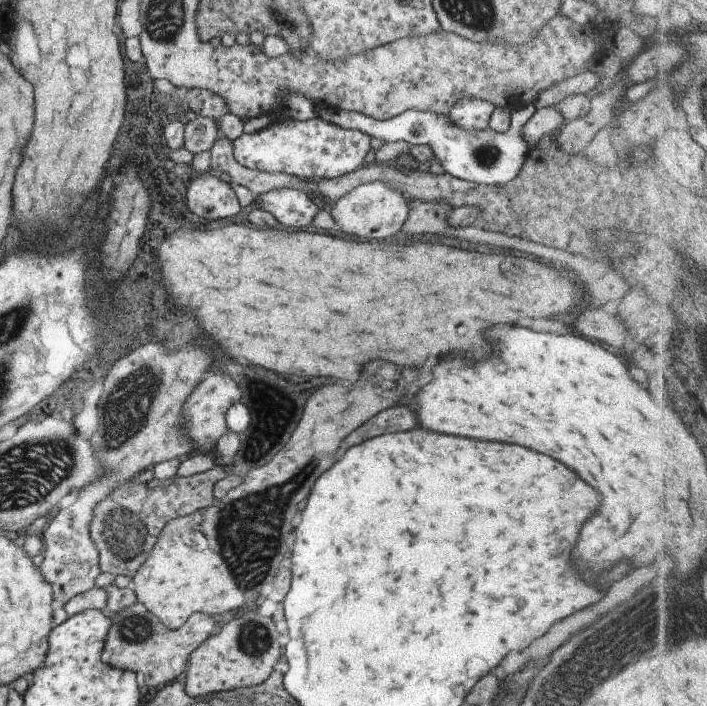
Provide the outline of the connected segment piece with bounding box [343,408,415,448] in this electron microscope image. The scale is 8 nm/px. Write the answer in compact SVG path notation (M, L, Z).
M389 408L379 412L377 416L373 416L371 420L367 420L365 424L361 424L357 430L353 430L345 440L343 446L353 446L359 444L371 436L379 436L385 432L399 432L399 430L409 430L413 428L415 420L413 420L413 412L409 408Z

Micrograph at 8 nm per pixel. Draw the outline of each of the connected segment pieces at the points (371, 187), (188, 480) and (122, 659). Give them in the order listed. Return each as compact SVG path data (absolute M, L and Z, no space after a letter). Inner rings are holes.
M371 182L357 186L341 196L339 200L335 200L329 214L343 234L383 240L393 236L405 224L405 218L409 212L409 200L411 200L410 197L405 197L405 194L397 188L387 186L385 182L383 184Z
M214 466L191 476L173 474L167 480L155 478L145 484L135 479L117 484L111 494L95 504L93 518L89 520L89 536L98 548L100 570L131 579L135 570L143 564L163 526L173 518L188 516L211 506L215 501L213 484L225 476L223 468Z
M132 603L123 610L113 612L109 617L111 626L107 630L103 650L109 651L104 663L117 670L133 672L141 675L145 687L163 687L167 682L176 680L181 672L185 672L189 656L216 630L217 622L207 614L194 613L177 629L165 628L151 612L148 612L143 604Z

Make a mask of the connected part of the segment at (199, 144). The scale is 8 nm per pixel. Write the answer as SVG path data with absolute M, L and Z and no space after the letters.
M195 114L195 119L185 125L183 147L195 155L203 150L210 150L212 143L219 136L215 119Z

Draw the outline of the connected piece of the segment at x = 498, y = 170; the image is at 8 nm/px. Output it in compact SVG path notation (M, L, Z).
M533 103L525 104L522 108L511 110L509 129L503 134L485 129L465 129L449 120L449 116L435 114L431 110L405 110L403 114L385 121L377 121L355 112L341 110L318 110L318 118L335 124L340 128L358 129L360 132L376 139L387 141L407 142L407 145L427 145L433 156L433 161L439 163L446 174L457 179L470 181L479 185L501 185L515 178L525 156L528 153L527 144L521 138L521 128L536 112Z

